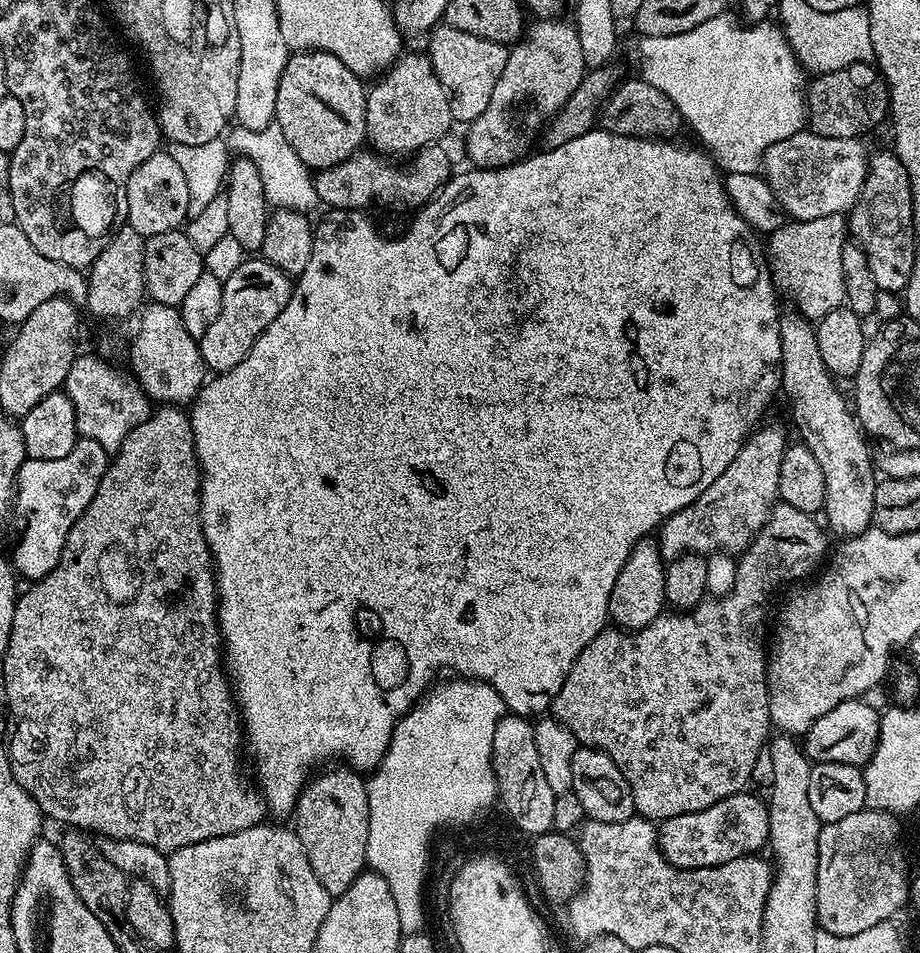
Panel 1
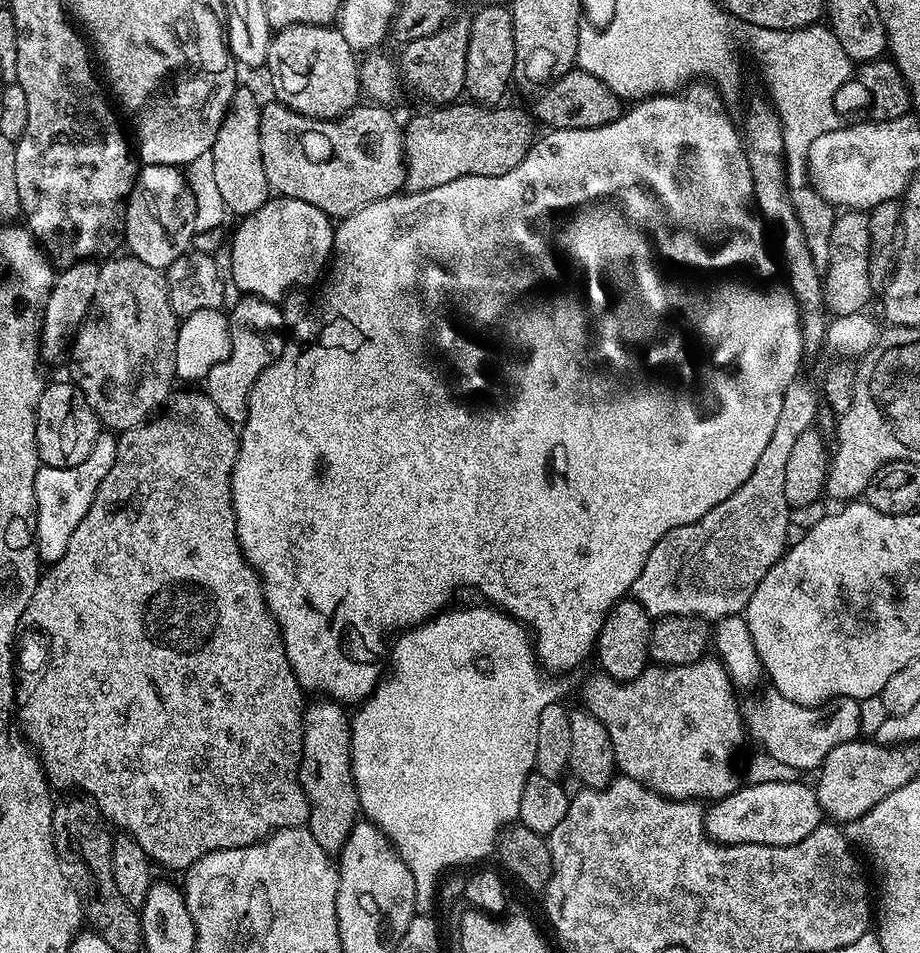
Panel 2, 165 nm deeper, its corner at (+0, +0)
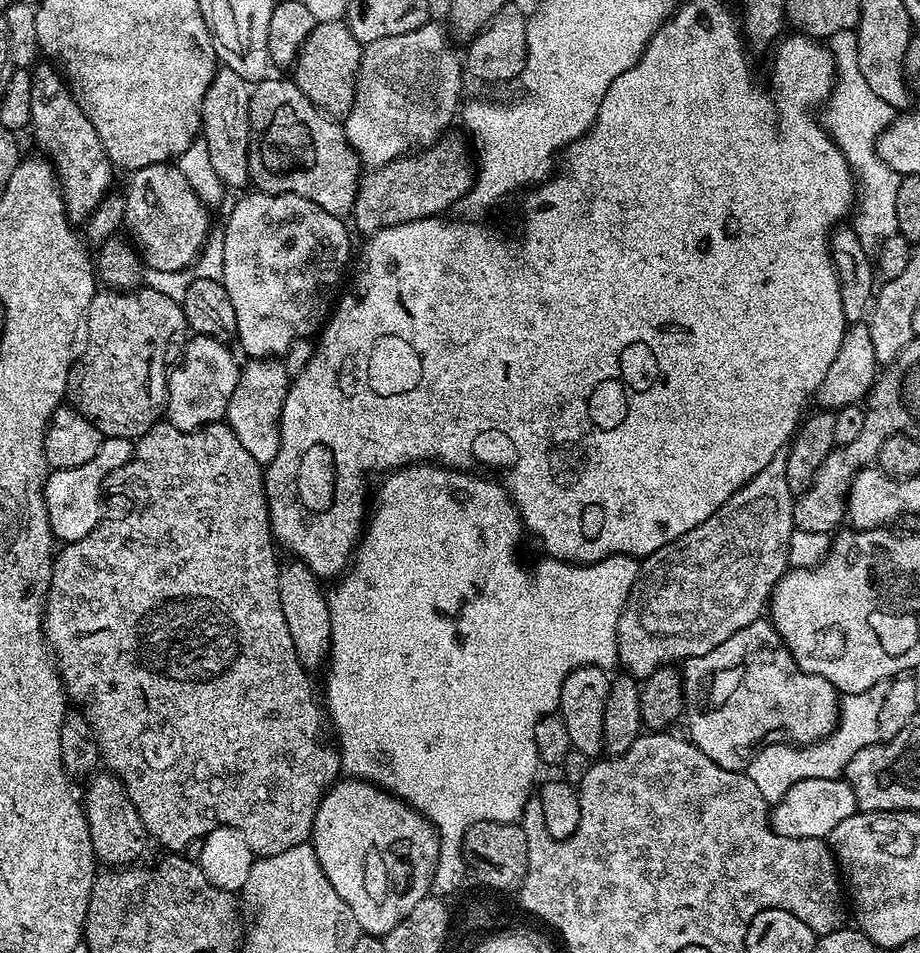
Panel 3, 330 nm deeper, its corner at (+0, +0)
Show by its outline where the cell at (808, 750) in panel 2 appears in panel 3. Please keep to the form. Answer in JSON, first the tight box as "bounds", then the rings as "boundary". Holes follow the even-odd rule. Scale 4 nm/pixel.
{"bounds":[682,618,840,771],"boundary":[[[761,618],[750,622],[750,626],[742,626],[742,630],[738,630],[738,634],[730,634],[730,638],[726,638],[726,642],[722,642],[718,646],[714,646],[714,650],[710,650],[701,656],[690,656],[682,664],[682,675],[684,678],[684,715],[683,719],[688,720],[688,732],[693,744],[698,750],[702,750],[702,754],[706,754],[706,758],[710,758],[714,762],[718,762],[718,766],[722,766],[726,770],[741,771],[747,765],[748,761],[766,746],[774,746],[775,744],[817,744],[819,740],[825,740],[837,724],[840,723],[840,701],[836,687],[826,678],[822,678],[818,674],[810,674],[806,670],[802,670],[798,666],[798,662],[794,662],[794,658],[788,653],[788,647],[784,644],[783,637],[780,636],[779,630],[772,624],[771,619]]]}

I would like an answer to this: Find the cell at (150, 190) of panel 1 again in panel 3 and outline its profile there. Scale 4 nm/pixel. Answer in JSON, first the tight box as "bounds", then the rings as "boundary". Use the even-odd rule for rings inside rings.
{"bounds":[124,163,210,274],"boundary":[[[171,163],[155,164],[139,168],[131,173],[128,192],[124,196],[126,214],[124,222],[127,231],[132,231],[131,239],[138,249],[143,263],[153,268],[153,273],[159,274],[166,271],[183,270],[189,268],[196,261],[196,257],[203,250],[204,241],[207,239],[210,224],[208,224],[209,209],[200,201],[198,194],[190,188],[190,182],[182,178],[179,167]]]}

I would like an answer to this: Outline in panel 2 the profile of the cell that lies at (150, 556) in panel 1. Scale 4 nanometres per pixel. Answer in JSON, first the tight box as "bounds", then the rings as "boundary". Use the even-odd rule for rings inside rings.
{"bounds":[14,390,308,874],"boundary":[[[196,390],[196,392],[173,391],[166,407],[159,415],[149,420],[147,424],[140,424],[137,428],[119,433],[116,442],[116,461],[114,466],[110,466],[110,474],[106,474],[106,478],[102,478],[96,496],[90,502],[90,510],[86,510],[86,518],[82,518],[82,522],[78,522],[78,530],[74,530],[74,534],[70,534],[70,546],[66,550],[66,554],[57,564],[51,565],[41,575],[38,586],[22,614],[18,651],[14,656],[18,720],[19,723],[20,720],[24,723],[25,729],[23,728],[23,731],[26,733],[40,764],[44,767],[44,775],[48,777],[49,785],[56,790],[59,788],[77,788],[80,791],[77,793],[95,801],[98,805],[99,815],[113,829],[120,828],[116,830],[132,836],[134,842],[138,842],[138,846],[142,846],[142,850],[146,850],[149,860],[155,862],[159,867],[161,864],[162,867],[169,868],[170,871],[177,872],[177,874],[183,873],[195,860],[202,858],[208,852],[213,852],[219,848],[241,848],[242,846],[257,844],[259,840],[265,840],[273,832],[283,828],[302,828],[308,822],[308,799],[300,785],[300,759],[302,758],[302,742],[304,741],[306,696],[296,681],[294,670],[286,658],[286,650],[280,637],[280,627],[276,624],[276,619],[270,614],[268,603],[264,600],[264,587],[260,584],[260,575],[250,566],[250,562],[245,558],[236,537],[236,519],[232,505],[232,471],[239,449],[237,429],[229,424],[226,418],[222,418],[222,414],[218,414],[218,406],[214,406],[214,402],[210,402],[210,398],[202,390]]]}

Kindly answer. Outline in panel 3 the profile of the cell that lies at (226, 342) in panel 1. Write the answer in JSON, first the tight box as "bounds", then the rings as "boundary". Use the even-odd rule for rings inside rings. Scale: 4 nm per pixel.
{"bounds":[226,358,290,466],"boundary":[[[252,358],[241,367],[240,381],[230,394],[226,423],[234,430],[238,442],[254,457],[254,462],[267,466],[274,462],[280,445],[280,415],[286,402],[290,377],[286,366],[276,358]]]}

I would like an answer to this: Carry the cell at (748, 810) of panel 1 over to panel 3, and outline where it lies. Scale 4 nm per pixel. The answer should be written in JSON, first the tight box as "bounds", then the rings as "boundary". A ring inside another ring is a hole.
{"bounds":[771,778,857,840],"boundary":[[[806,778],[802,782],[794,782],[790,790],[771,809],[772,829],[778,834],[790,838],[810,838],[824,840],[831,837],[834,826],[843,822],[857,812],[854,790],[847,779]]]}

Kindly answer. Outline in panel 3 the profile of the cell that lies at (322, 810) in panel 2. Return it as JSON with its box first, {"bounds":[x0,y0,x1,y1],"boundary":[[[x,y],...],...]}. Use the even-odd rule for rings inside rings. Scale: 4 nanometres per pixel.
{"bounds":[278,558,332,670],"boundary":[[[295,558],[285,559],[280,565],[278,578],[278,598],[282,598],[282,614],[286,614],[286,626],[290,626],[290,634],[294,638],[294,650],[300,663],[309,670],[323,669],[328,659],[328,651],[332,645],[332,623],[328,613],[326,592],[320,589],[321,577],[315,576],[308,566]]]}

